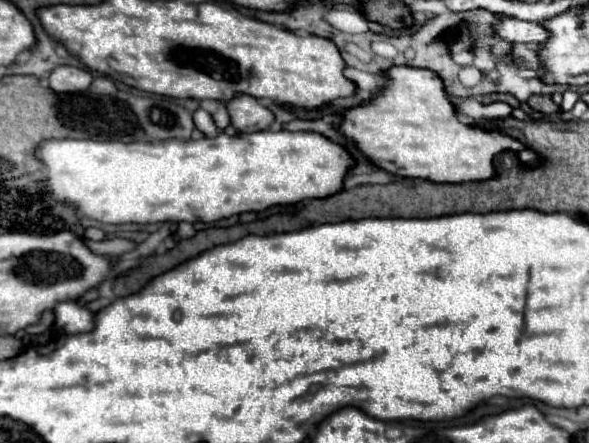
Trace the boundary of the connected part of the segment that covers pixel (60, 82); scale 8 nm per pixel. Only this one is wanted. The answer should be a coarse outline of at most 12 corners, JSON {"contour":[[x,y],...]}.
{"contour":[[55,67],[49,87],[55,93],[85,91],[93,77],[89,71]]}

